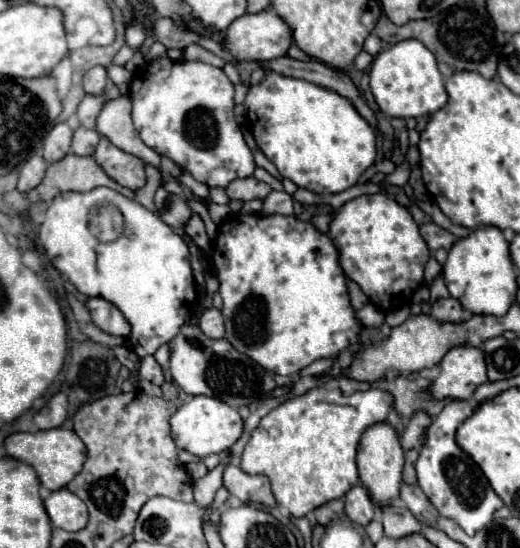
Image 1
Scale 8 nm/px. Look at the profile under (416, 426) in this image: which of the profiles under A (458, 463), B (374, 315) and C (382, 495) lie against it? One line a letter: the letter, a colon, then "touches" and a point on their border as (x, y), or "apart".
A: touches (424, 434)
B: apart
C: touches (400, 442)

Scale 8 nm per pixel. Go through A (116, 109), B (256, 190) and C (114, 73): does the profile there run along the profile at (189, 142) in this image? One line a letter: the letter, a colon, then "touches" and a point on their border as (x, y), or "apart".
A: touches (138, 131)
B: touches (236, 178)
C: touches (129, 84)

